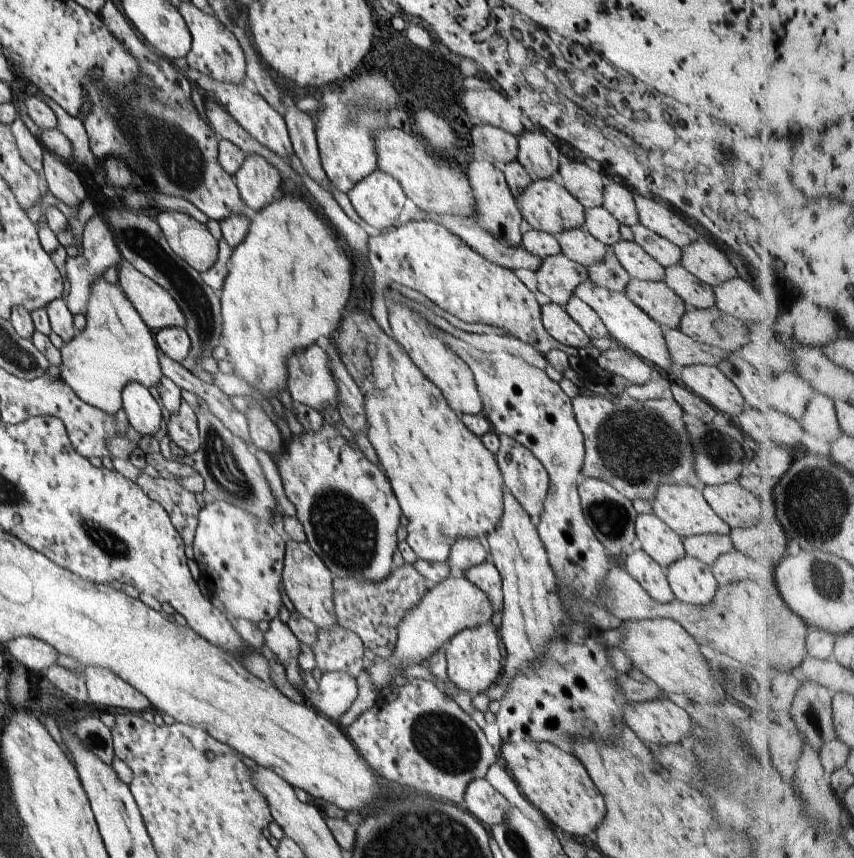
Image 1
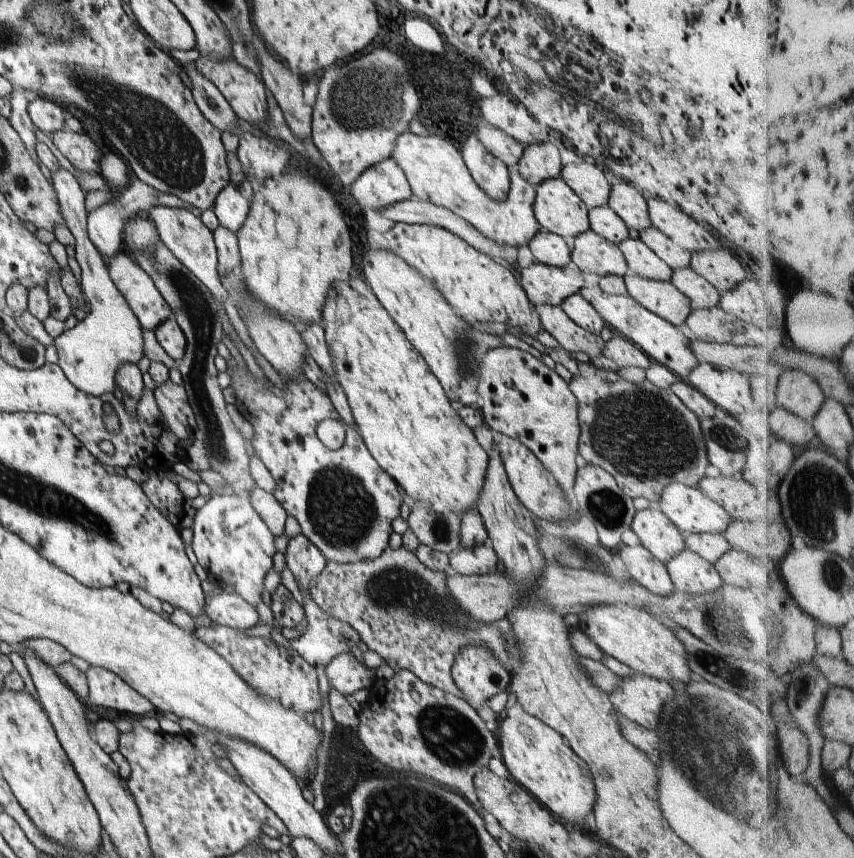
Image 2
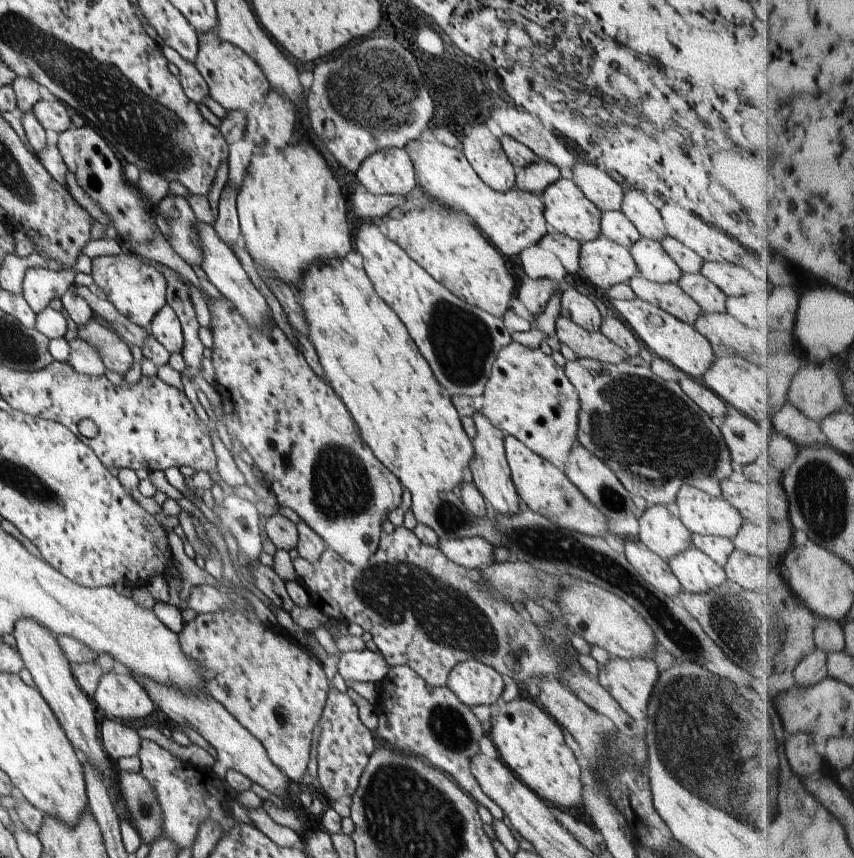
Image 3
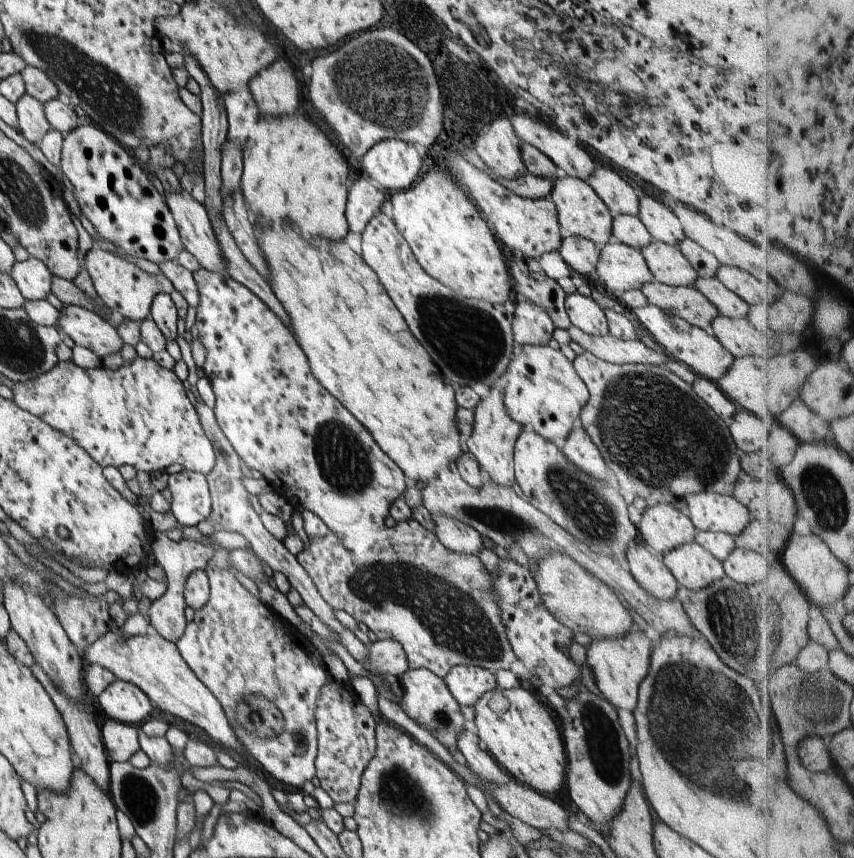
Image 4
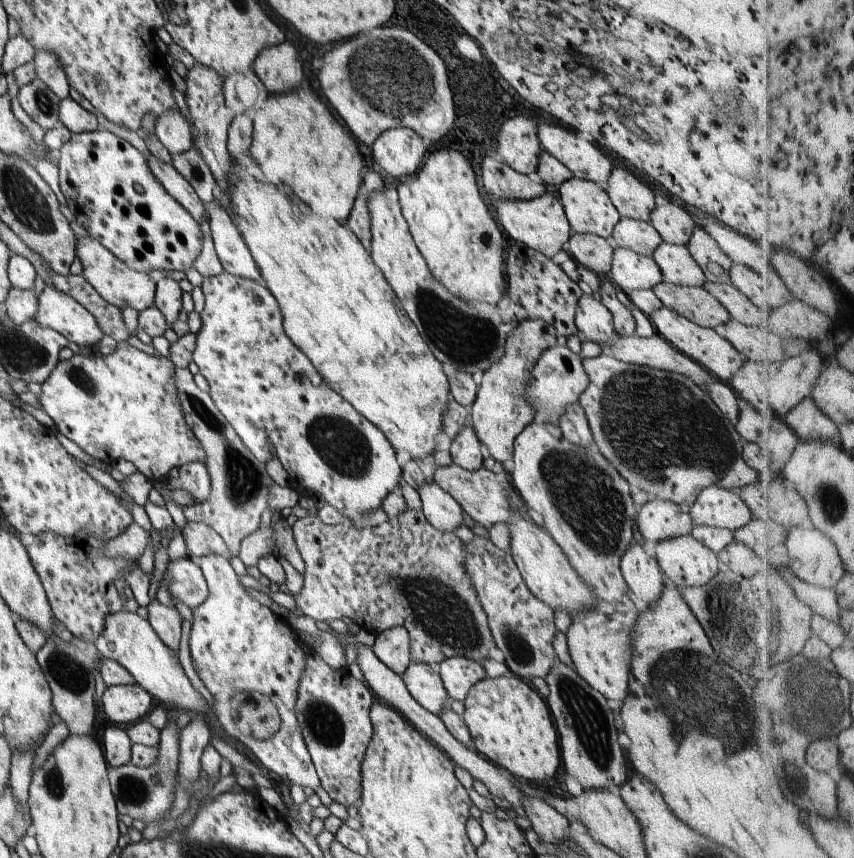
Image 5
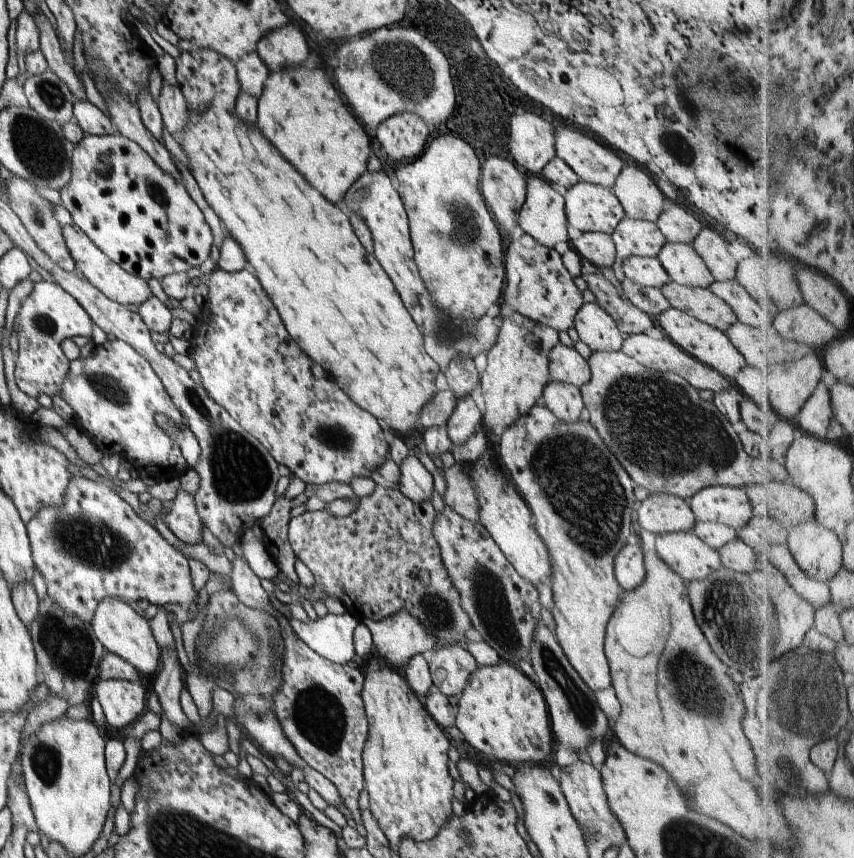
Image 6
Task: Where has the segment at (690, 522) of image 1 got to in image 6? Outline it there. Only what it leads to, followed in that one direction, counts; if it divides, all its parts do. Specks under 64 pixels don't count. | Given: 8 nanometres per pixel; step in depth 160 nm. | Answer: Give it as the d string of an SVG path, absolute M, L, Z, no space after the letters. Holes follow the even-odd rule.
M707 487L694 494L688 504L696 521L718 522L736 530L754 516L746 492L739 487Z

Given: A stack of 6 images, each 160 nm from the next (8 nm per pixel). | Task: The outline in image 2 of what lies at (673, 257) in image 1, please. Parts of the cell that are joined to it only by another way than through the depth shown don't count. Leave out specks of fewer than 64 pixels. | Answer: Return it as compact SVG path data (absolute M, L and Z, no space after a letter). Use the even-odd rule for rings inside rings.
M652 226L643 230L639 237L673 270L683 269L689 266L691 252L678 246L670 237L661 230Z

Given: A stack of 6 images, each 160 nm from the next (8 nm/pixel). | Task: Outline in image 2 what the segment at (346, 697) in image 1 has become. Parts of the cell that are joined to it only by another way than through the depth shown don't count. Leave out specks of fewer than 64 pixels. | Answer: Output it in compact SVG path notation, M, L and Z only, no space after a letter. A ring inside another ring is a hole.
M352 653L335 656L326 667L327 678L331 685L345 697L368 689L376 679L375 672L360 663Z

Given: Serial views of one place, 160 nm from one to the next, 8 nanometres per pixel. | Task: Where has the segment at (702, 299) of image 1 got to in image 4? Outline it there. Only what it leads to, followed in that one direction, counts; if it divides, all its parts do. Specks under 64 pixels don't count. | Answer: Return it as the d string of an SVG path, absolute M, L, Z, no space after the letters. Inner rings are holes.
M698 277L694 288L698 289L716 306L720 315L733 319L746 319L746 314L749 313L749 304L728 290L716 277L709 279Z

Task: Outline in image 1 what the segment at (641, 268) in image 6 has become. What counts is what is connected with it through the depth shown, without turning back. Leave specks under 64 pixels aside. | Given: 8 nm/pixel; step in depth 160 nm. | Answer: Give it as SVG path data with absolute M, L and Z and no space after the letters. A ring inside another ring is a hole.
M586 228L562 231L554 236L561 246L561 252L586 268L600 264L611 247L594 238Z

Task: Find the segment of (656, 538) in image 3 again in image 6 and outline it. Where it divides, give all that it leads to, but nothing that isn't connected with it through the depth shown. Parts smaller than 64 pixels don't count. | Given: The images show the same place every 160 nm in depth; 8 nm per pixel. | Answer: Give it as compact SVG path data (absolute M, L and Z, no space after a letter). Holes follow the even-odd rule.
M652 494L642 500L638 510L640 527L655 535L693 531L694 512L687 500L672 494Z

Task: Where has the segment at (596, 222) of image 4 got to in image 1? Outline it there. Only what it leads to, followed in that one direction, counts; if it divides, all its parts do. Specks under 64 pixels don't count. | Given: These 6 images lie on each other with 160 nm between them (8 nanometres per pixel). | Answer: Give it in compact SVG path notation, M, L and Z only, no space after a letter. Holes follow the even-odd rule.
M552 179L535 180L516 197L517 207L524 220L534 230L555 235L562 231L585 228L585 208L566 190Z

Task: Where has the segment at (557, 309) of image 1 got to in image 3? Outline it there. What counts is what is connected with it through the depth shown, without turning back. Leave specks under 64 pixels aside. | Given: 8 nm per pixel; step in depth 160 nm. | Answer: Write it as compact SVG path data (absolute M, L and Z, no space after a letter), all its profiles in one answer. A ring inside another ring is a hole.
M562 314L556 320L556 336L578 357L590 357L602 362L624 363L630 355L615 345L602 331L589 331Z

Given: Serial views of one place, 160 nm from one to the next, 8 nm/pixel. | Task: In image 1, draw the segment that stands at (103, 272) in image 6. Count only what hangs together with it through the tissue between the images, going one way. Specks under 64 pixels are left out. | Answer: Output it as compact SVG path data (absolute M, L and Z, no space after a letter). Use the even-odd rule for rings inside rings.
M122 260L117 268L118 284L150 330L185 328L184 313L162 285L156 284L126 260Z

